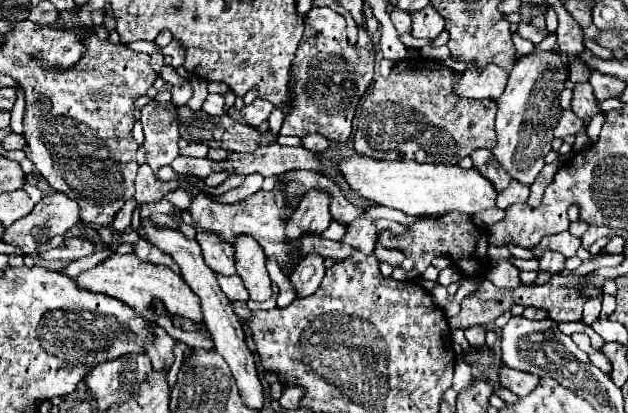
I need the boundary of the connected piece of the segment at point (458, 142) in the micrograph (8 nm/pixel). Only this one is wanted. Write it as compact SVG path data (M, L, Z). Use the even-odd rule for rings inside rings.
M409 57L397 61L389 77L375 77L373 85L361 97L353 119L353 145L359 155L373 159L407 159L417 163L445 163L457 165L463 157L471 155L481 147L495 147L495 111L497 103L493 99L467 99L455 95L453 87L461 79L453 69L441 65L439 61L429 61L425 57Z

